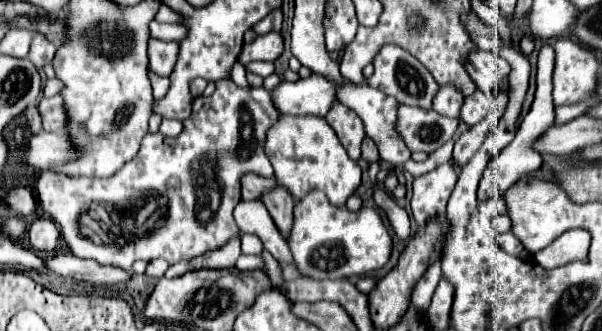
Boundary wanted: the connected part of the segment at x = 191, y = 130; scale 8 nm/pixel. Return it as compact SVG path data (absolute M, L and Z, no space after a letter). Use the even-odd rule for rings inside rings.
M233 81L215 83L217 89L211 97L197 97L193 113L183 121L183 131L177 137L165 137L161 133L147 133L141 141L139 153L125 163L113 177L69 177L55 171L45 171L35 183L39 205L47 211L55 223L59 223L61 233L73 255L83 259L95 259L101 265L115 265L131 269L137 259L153 261L165 259L169 265L193 259L207 251L223 247L229 239L239 235L239 227L233 221L233 209L241 201L241 177L245 173L255 173L261 177L271 177L273 167L263 153L267 129L279 119L271 103L271 95L261 89L241 89ZM253 123L253 149L249 157L239 155L241 147L241 127ZM195 159L217 159L217 181L223 189L223 201L211 221L201 223L195 213ZM151 195L163 195L167 199L167 213L161 227L155 227L145 237L131 239L131 243L121 245L95 245L91 239L83 237L79 231L79 217L91 203L111 203L117 213L139 211Z

